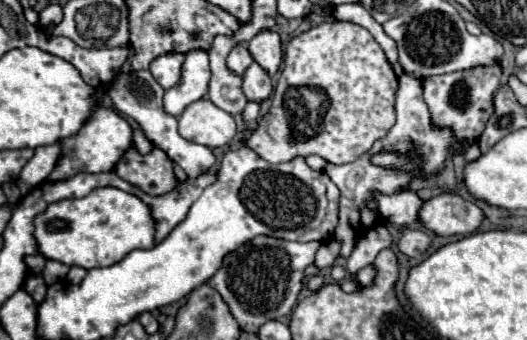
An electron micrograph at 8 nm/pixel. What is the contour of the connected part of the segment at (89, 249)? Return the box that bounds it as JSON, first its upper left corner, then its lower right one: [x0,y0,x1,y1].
[34,187,156,267]

